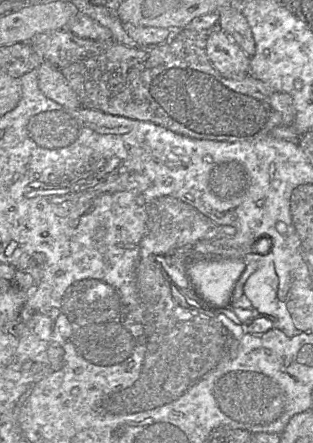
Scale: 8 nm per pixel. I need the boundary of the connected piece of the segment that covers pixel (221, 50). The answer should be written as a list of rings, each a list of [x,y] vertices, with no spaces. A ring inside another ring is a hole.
[[[215,27],[205,44],[206,54],[213,66],[226,77],[248,75],[248,56],[223,30]]]

